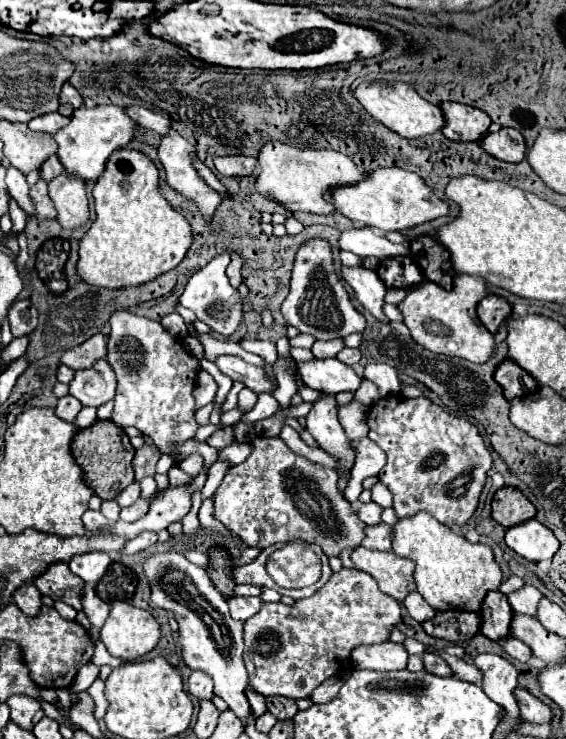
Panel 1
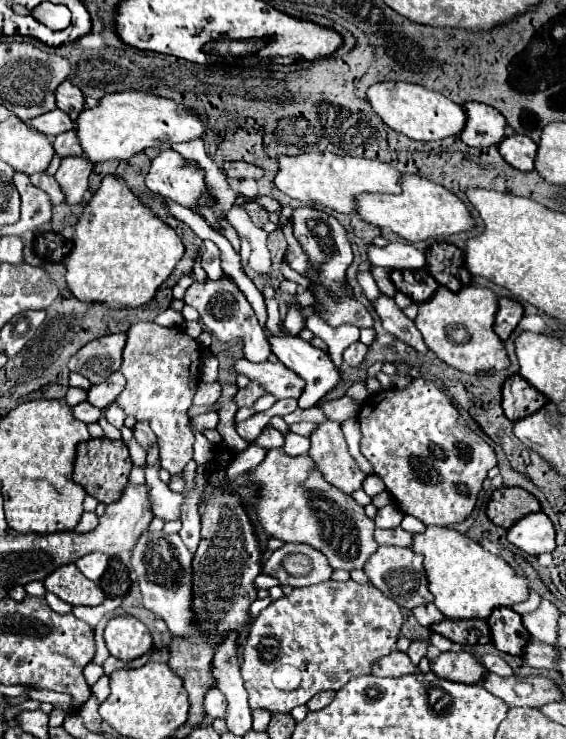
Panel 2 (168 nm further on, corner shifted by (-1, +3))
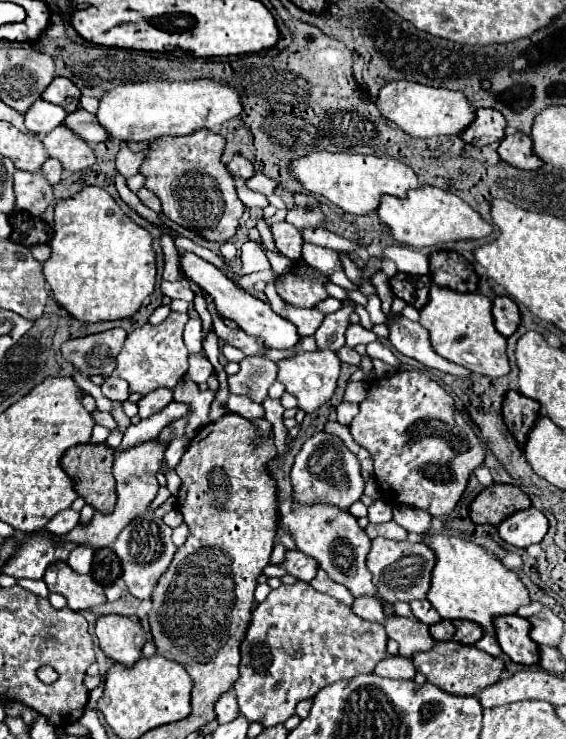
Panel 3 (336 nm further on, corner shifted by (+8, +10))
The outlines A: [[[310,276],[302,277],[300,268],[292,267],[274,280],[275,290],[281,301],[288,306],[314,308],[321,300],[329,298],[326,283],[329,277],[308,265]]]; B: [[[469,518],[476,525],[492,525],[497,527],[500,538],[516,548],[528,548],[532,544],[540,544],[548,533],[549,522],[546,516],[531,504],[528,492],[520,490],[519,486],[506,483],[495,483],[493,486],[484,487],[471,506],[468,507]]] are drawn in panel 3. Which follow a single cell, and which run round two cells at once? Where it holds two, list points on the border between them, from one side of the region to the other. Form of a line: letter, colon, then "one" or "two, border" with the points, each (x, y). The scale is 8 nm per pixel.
A: one
B: two, border (532, 505), (508, 515), (496, 526)

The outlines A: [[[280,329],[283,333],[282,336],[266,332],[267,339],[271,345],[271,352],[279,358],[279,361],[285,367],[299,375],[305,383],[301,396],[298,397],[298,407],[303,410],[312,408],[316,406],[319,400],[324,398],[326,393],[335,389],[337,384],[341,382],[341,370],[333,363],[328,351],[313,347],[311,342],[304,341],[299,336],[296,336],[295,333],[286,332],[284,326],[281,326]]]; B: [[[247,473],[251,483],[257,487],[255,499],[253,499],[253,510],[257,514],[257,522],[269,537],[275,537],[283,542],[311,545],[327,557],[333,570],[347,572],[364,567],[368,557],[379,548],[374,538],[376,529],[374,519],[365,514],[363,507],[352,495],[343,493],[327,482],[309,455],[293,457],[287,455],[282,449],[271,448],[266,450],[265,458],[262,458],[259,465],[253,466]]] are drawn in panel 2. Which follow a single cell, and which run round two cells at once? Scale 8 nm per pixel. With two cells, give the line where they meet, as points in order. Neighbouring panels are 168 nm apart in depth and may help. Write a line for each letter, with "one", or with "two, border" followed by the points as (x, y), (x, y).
A: one
B: one

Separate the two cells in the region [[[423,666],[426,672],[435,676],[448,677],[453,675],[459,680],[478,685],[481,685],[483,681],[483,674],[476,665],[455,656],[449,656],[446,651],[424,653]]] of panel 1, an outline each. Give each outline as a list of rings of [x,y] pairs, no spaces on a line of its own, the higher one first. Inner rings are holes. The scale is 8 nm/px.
[[[446,651],[439,653],[439,656],[451,666],[453,676],[459,680],[471,682],[471,684],[481,685],[483,674],[476,665],[470,664],[469,661],[449,656]]]
[[[427,652],[423,654],[423,666],[426,672],[435,676],[448,677],[453,675],[451,666],[447,664],[439,653]]]

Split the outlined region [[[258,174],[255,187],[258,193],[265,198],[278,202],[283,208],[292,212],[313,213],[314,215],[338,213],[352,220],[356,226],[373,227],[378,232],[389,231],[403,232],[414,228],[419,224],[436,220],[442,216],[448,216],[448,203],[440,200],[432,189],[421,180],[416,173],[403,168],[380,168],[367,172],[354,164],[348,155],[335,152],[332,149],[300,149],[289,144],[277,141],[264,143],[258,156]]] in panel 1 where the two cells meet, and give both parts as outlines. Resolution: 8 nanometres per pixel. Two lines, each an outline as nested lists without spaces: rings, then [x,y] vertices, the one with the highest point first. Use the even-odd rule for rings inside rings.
[[[277,141],[264,143],[258,156],[258,174],[255,187],[265,198],[278,202],[292,212],[331,214],[335,207],[325,195],[334,188],[354,185],[369,173],[354,164],[348,155],[332,149],[300,149]]]
[[[380,168],[354,185],[334,188],[325,195],[335,211],[352,220],[356,226],[373,227],[378,232],[403,232],[419,224],[448,216],[448,203],[440,200],[416,173],[403,168]]]

